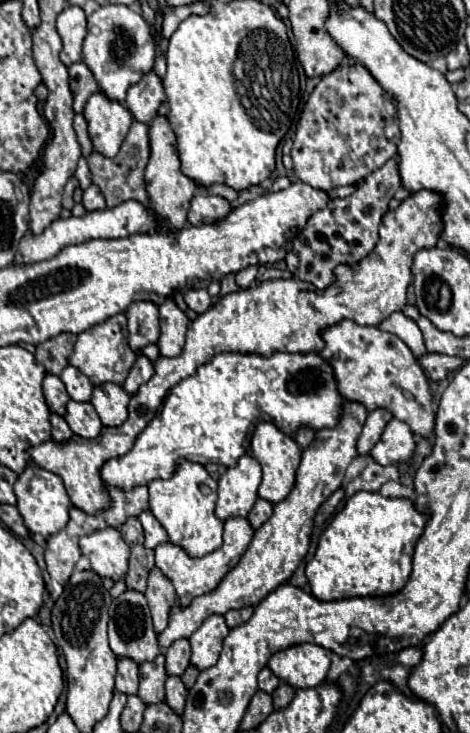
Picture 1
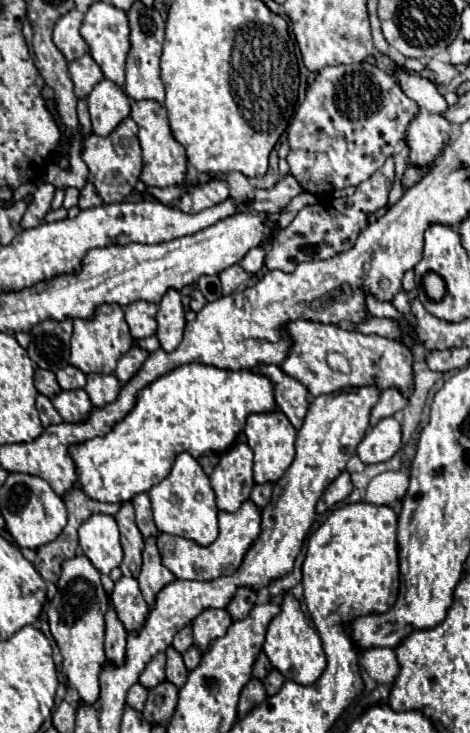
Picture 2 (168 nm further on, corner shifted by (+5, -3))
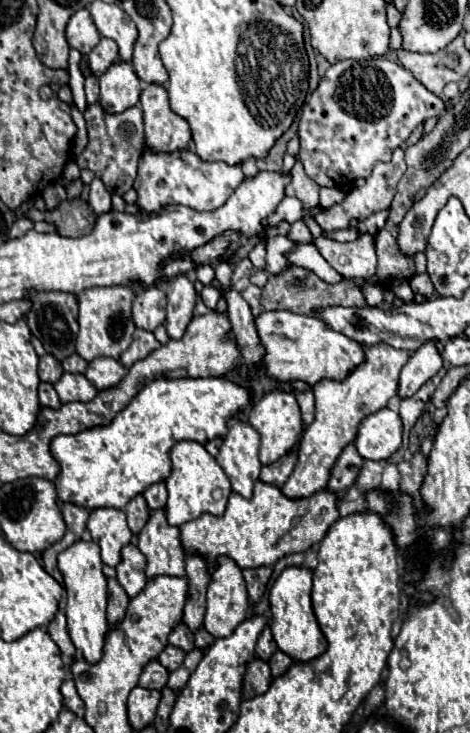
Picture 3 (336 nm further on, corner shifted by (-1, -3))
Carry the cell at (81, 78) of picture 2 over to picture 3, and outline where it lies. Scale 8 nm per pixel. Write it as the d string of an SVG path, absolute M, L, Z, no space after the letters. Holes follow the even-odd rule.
M101 37L101 41L97 43L97 47L89 53L89 67L91 67L91 71L95 75L101 75L117 59L119 59L119 47L117 47L117 43L113 39Z

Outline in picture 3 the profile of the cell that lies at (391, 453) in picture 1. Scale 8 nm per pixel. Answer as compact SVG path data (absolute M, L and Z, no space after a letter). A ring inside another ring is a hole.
M383 407L359 423L355 447L363 459L385 461L399 449L401 433L403 425L399 413Z

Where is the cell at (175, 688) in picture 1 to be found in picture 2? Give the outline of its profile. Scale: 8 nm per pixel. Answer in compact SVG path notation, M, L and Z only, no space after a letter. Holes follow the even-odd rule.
M167 649L165 651L167 655L167 665L165 665L165 677L169 683L173 683L177 689L183 687L183 683L187 681L187 671L185 671L185 665L183 665L183 659L179 653L175 653L175 649Z

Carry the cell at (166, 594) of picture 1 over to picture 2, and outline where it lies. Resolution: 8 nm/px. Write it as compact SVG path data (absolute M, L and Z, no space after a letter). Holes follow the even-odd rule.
M151 537L151 541L145 541L143 565L141 565L141 571L137 575L137 581L139 581L141 593L143 593L149 607L155 605L157 593L165 585L175 581L175 575L167 567L161 565L161 557L159 557L159 551L157 551L157 545L155 545L155 537Z

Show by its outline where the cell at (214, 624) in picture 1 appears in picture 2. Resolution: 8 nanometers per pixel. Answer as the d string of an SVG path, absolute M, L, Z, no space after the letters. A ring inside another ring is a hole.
M207 609L193 621L193 645L199 651L207 651L209 645L223 637L231 625L231 617L227 617L225 609Z

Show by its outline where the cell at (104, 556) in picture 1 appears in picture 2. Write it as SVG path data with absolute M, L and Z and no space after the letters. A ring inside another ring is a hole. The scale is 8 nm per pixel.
M93 515L79 527L79 545L93 567L105 575L123 559L119 529L111 515Z

